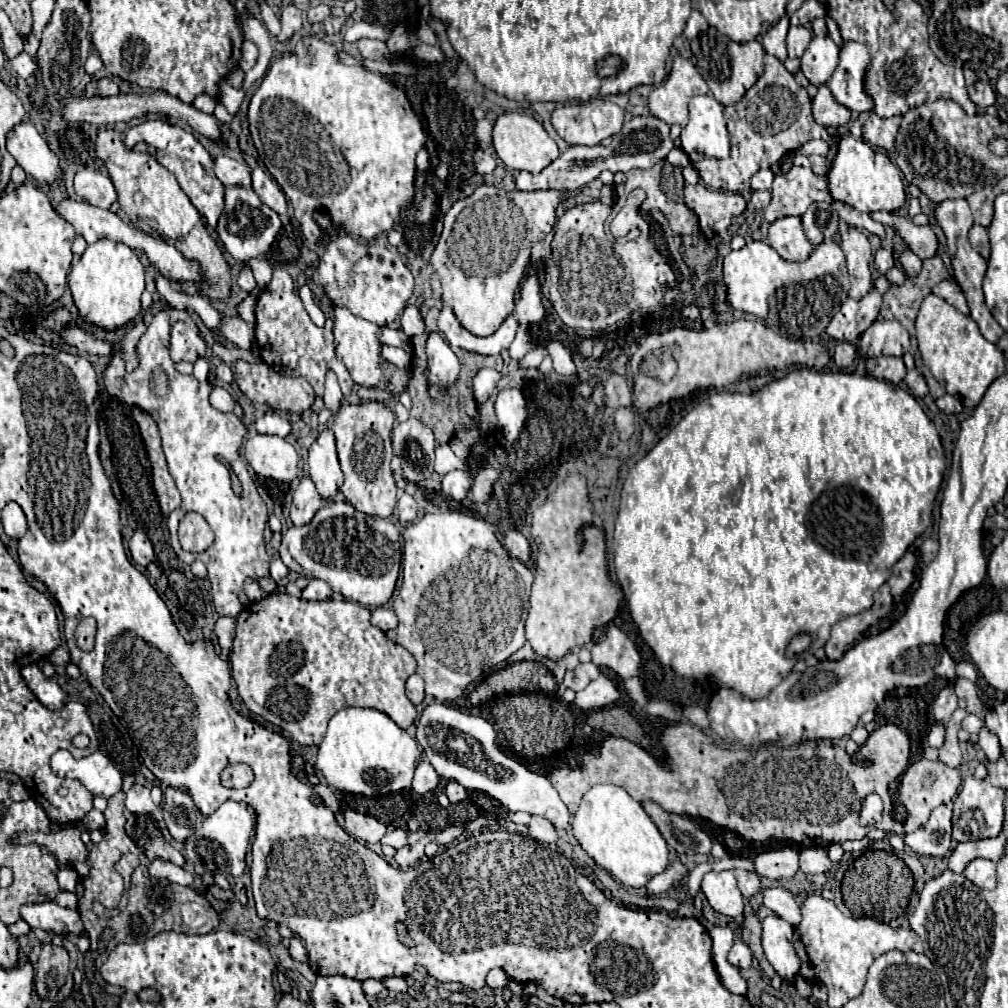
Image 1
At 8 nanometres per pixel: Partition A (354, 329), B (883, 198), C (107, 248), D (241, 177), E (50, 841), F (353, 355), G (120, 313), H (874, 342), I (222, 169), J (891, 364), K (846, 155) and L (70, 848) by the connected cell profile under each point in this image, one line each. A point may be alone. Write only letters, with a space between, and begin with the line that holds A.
A F
B K
C G
D I
E L
H
J

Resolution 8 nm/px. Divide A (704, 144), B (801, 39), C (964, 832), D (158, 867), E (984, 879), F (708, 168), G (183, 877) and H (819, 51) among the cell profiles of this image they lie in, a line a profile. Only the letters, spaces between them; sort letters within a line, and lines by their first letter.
A
B
C
D G
E
F
H

